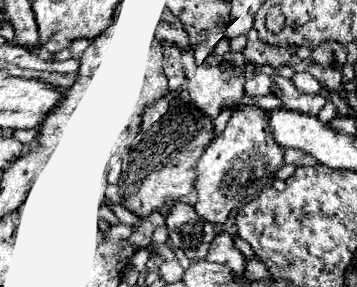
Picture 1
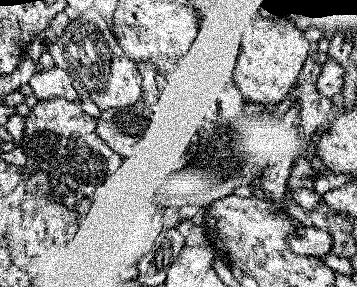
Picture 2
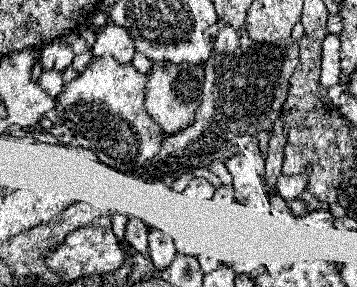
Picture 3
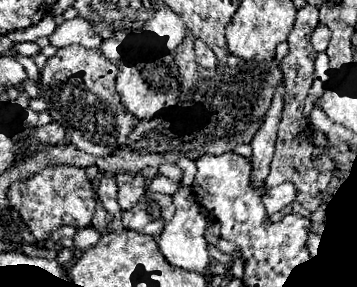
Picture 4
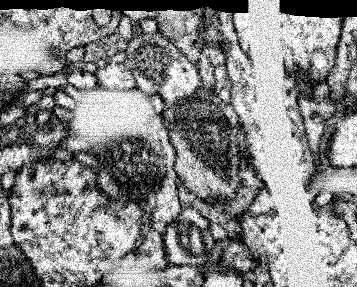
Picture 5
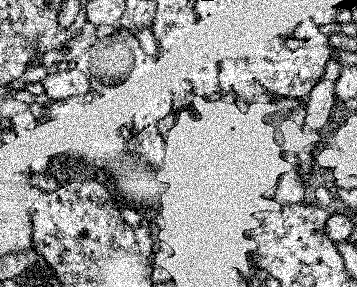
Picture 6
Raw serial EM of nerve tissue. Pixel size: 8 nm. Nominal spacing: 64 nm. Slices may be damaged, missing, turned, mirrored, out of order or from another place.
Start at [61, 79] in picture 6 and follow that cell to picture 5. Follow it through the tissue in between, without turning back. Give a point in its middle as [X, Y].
[116, 77]

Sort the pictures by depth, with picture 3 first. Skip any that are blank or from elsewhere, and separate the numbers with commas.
3, 4, 2, 6, 5, 1

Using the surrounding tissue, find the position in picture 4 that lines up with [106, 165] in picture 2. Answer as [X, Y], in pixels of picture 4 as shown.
[122, 135]

